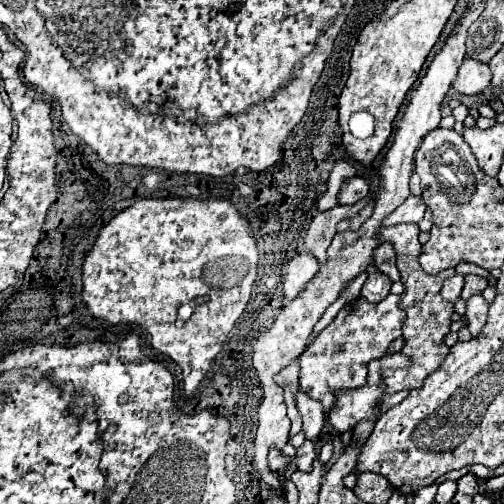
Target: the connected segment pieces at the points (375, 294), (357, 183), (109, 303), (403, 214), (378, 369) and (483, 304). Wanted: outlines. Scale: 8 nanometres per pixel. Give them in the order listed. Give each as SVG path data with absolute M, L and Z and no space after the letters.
M372 268L370 274L368 274L368 280L366 280L364 288L362 288L362 296L364 296L368 302L370 302L370 300L380 302L380 300L384 300L384 298L390 294L390 288L392 288L390 278Z
M350 178L346 184L342 184L338 194L338 204L356 204L370 192L370 186L364 178Z
M144 198L130 208L122 210L118 216L114 216L98 234L96 242L92 244L92 250L84 258L84 290L82 298L94 318L108 320L112 324L138 324L144 328L148 334L152 334L152 348L170 356L180 368L184 376L184 390L188 396L194 394L198 384L202 382L204 374L210 368L210 362L216 358L216 354L222 350L222 342L226 340L228 332L244 312L252 284L256 278L256 262L258 262L258 250L256 250L256 240L250 236L250 224L238 214L238 210L228 202L228 200L192 200L192 198L166 198L166 200L156 200L156 198Z
M410 196L400 208L396 208L392 214L388 214L382 222L382 226L396 226L404 222L420 222L426 212L426 204L420 196Z
M402 352L383 356L368 362L368 382L360 390L342 390L336 394L336 406L328 412L330 424L338 432L354 428L360 420L376 418L376 402L386 394L382 377L384 369L398 369L410 366L410 359Z
M476 294L476 296L470 296L466 300L466 318L468 318L468 328L470 328L470 334L476 338L484 324L486 324L486 316L488 316L488 302L484 300L482 294Z

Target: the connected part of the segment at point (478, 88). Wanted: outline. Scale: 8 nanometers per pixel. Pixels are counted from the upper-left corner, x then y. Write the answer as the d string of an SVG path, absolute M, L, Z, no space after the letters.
M466 58L458 70L456 82L452 84L460 94L480 94L484 88L490 86L492 80L492 72L488 68L488 64L484 62L476 62L472 58Z

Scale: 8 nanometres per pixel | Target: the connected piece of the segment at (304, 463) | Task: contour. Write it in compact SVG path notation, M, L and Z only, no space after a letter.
M306 440L298 450L296 450L296 470L302 470L302 472L308 472L312 470L312 462L316 458L316 450L314 450L314 442Z

